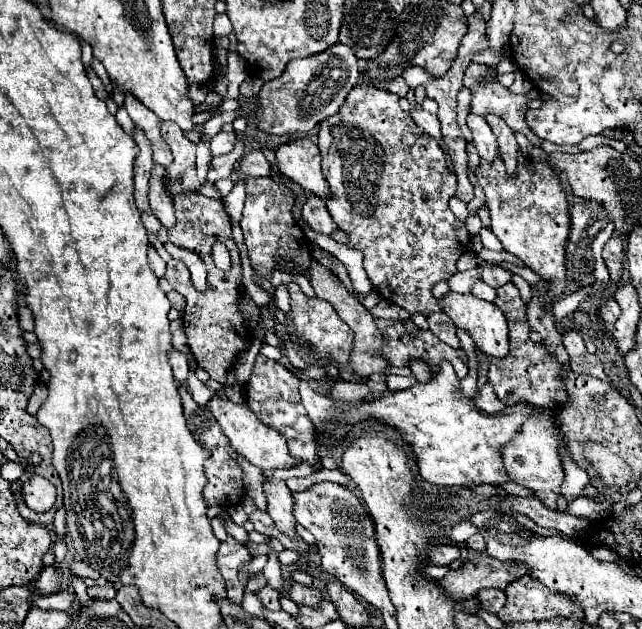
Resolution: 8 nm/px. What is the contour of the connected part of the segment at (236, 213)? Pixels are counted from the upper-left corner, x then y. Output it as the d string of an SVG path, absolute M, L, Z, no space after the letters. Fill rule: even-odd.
M239 181L233 187L233 191L223 199L223 203L225 203L225 211L231 217L231 221L239 221L241 209L243 209L243 203L245 203L245 185L243 185L243 181Z

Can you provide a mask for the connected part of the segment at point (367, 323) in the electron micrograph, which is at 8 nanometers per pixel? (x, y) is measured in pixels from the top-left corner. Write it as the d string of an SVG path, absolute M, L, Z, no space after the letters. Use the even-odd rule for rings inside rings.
M313 259L313 261L309 263L309 269L305 269L305 277L311 281L311 287L313 287L315 295L321 297L321 299L325 299L325 301L329 301L329 303L335 307L335 311L339 313L339 317L341 317L341 319L351 327L351 331L355 333L353 349L351 349L351 365L353 365L355 373L359 373L359 375L381 373L381 369L385 369L387 363L385 363L385 359L379 355L383 339L381 339L379 329L375 327L375 319L371 317L371 313L347 291L347 287L339 281L339 277L337 277L331 269L327 269L325 265L321 265L319 261Z

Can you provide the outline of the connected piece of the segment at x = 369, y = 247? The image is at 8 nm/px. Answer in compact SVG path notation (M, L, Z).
M355 85L343 107L321 123L317 145L323 157L323 177L333 193L333 197L325 201L327 209L337 227L349 237L347 245L363 251L365 271L373 289L385 301L405 309L411 317L415 313L429 315L441 311L431 289L435 283L453 277L457 259L467 253L471 243L465 223L449 209L449 199L457 189L457 177L447 169L443 149L415 125L411 113L401 109L395 93L369 85Z

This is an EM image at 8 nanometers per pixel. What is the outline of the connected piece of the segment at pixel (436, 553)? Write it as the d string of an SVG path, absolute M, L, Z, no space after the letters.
M435 545L429 551L429 563L435 563L435 565L449 565L455 559L459 559L457 545Z

